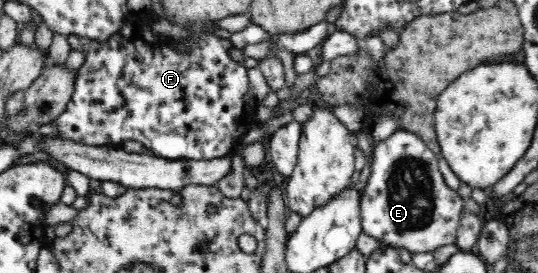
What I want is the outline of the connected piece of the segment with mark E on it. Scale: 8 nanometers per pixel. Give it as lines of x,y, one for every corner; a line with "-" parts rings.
398,129
380,141
373,153
370,178
360,196
363,232
382,246
406,249
414,255
456,244
465,202
446,185
438,167
440,159
440,154
434,154
420,137
406,130

